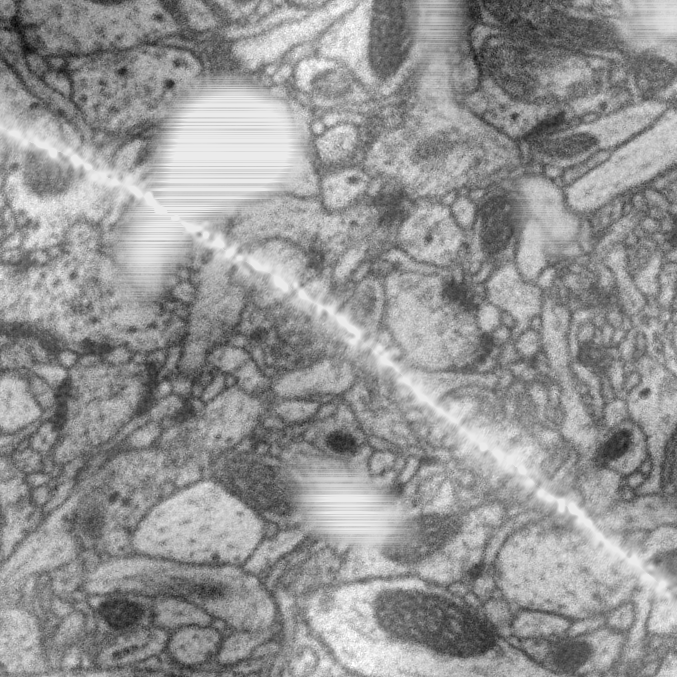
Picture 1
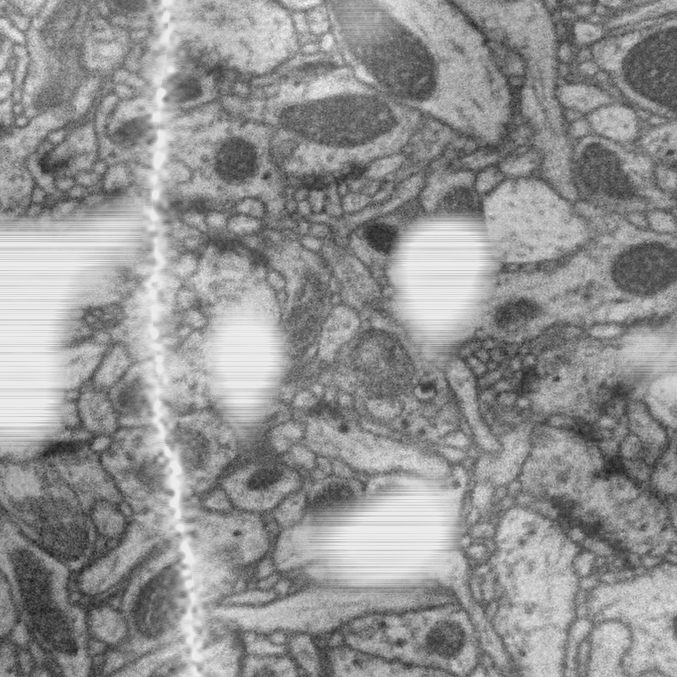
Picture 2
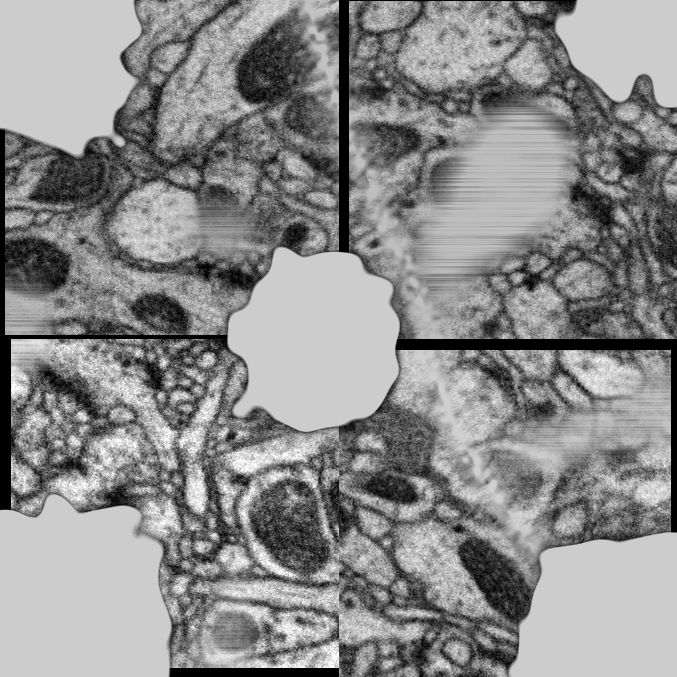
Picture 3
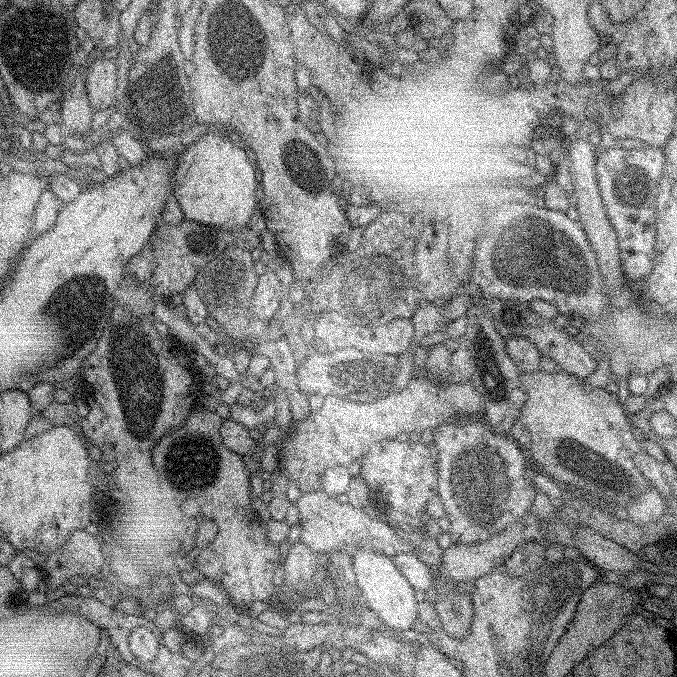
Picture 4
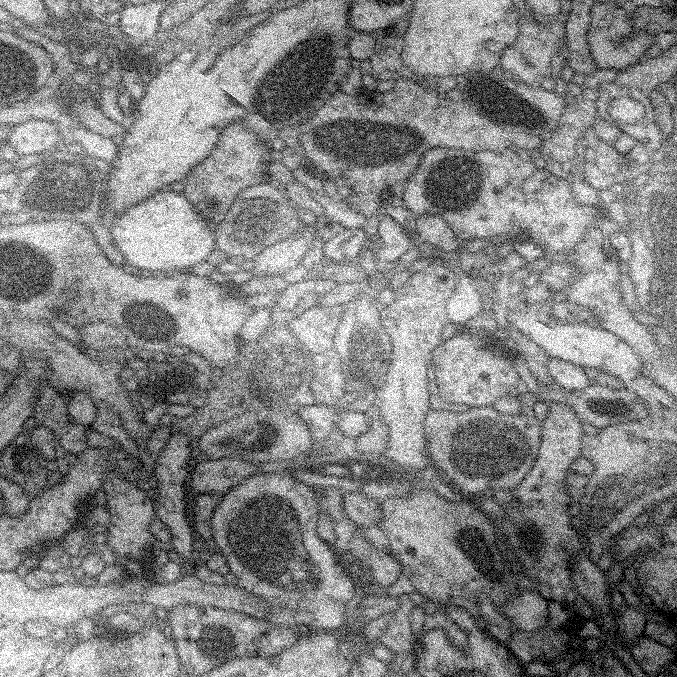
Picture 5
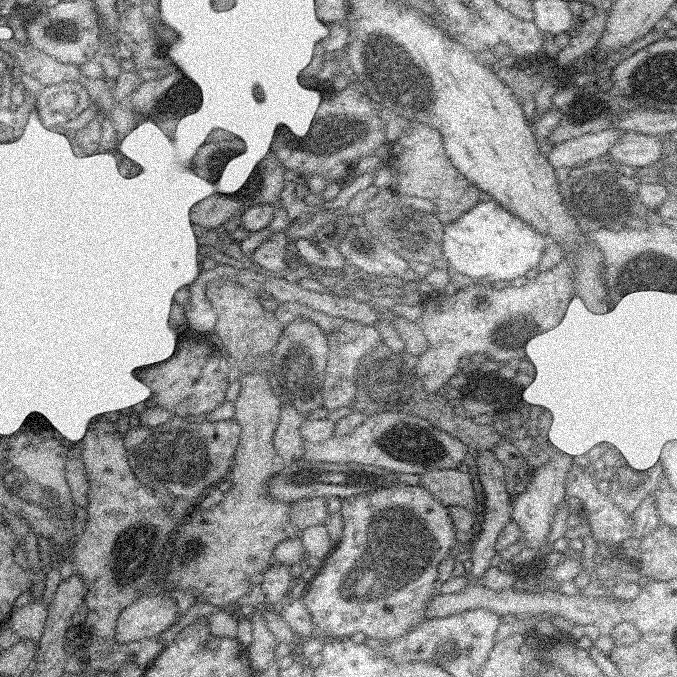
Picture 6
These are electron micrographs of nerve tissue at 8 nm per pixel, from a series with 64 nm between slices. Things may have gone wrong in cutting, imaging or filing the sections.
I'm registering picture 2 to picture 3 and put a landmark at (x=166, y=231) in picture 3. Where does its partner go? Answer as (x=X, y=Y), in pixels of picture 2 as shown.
(x=509, y=232)

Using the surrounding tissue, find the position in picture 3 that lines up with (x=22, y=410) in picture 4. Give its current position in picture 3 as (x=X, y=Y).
(x=377, y=25)

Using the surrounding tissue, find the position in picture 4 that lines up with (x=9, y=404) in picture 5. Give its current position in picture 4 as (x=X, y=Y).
(x=367, y=16)

